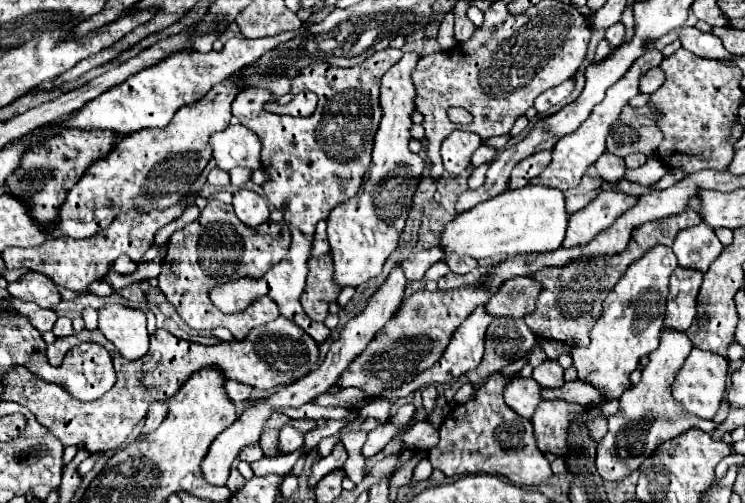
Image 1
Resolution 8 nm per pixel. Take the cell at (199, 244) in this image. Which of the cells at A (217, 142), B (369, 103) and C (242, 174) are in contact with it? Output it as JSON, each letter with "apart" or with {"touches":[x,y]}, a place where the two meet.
{"A":"apart","B":{"touches":[247,306]},"C":"apart"}

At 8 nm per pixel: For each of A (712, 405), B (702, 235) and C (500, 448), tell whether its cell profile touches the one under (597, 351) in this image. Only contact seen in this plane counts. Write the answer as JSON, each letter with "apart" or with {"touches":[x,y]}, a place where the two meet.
{"A":"apart","B":{"touches":[675,256]},"C":"apart"}

